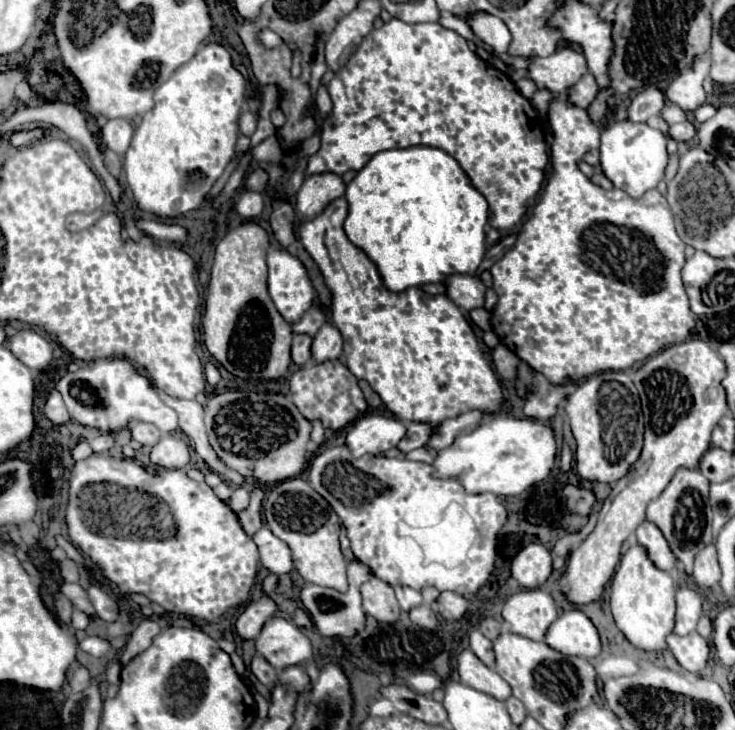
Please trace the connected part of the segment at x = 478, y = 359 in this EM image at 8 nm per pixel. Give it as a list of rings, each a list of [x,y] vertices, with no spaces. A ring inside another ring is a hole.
[[[339,197],[331,201],[327,209],[313,221],[303,221],[299,227],[299,237],[303,247],[319,265],[325,283],[333,293],[331,317],[343,335],[343,351],[349,371],[357,379],[367,379],[385,407],[401,421],[439,423],[443,419],[453,419],[465,413],[465,403],[467,409],[479,409],[483,415],[497,413],[503,405],[503,387],[489,361],[481,355],[479,343],[461,309],[445,295],[427,295],[417,287],[405,289],[401,293],[385,289],[371,259],[347,239],[343,231],[345,217],[347,201],[345,197]]]

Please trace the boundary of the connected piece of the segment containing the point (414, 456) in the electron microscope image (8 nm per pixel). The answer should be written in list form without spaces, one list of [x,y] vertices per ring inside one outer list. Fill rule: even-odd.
[[[421,447],[421,449],[415,449],[415,451],[409,451],[407,455],[405,455],[407,459],[411,459],[411,461],[423,461],[423,463],[433,463],[433,459],[435,459],[435,451],[431,451],[431,449],[427,449],[427,447]]]

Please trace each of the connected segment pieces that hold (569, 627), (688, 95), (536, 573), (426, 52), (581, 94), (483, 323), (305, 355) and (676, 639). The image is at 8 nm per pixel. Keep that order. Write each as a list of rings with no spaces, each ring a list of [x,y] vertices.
[[[569,609],[557,617],[549,627],[545,643],[555,651],[577,657],[597,657],[601,653],[601,639],[591,619],[579,609]]]
[[[701,55],[697,67],[683,71],[677,79],[671,81],[665,91],[667,101],[679,105],[685,111],[695,111],[699,105],[703,105],[707,97],[707,93],[703,91],[703,81],[709,75],[709,65],[709,55]]]
[[[531,543],[523,547],[511,563],[511,575],[519,581],[525,589],[541,587],[553,571],[551,553],[541,543]]]
[[[391,19],[379,31],[371,31],[347,65],[327,85],[333,111],[321,125],[321,149],[309,157],[305,175],[357,171],[381,149],[409,145],[437,145],[457,157],[471,185],[489,203],[489,223],[497,231],[511,231],[521,223],[525,211],[535,205],[549,163],[547,143],[539,125],[537,109],[523,97],[509,75],[477,57],[461,35],[439,23],[403,23]]]
[[[585,73],[577,85],[573,85],[573,89],[567,89],[569,97],[569,105],[577,105],[581,109],[587,109],[589,103],[595,99],[595,93],[597,93],[597,83],[595,83],[595,77],[591,73]]]
[[[479,307],[479,309],[473,309],[471,313],[471,321],[479,327],[479,329],[483,329],[483,331],[491,331],[491,321],[489,321],[489,311],[485,311],[483,307]]]
[[[293,335],[293,347],[291,347],[291,359],[297,365],[309,365],[313,363],[311,357],[311,337],[309,335]]]
[[[671,633],[667,637],[667,645],[683,669],[691,673],[699,673],[707,669],[711,649],[709,649],[709,641],[703,639],[699,633],[689,633],[685,637]]]

